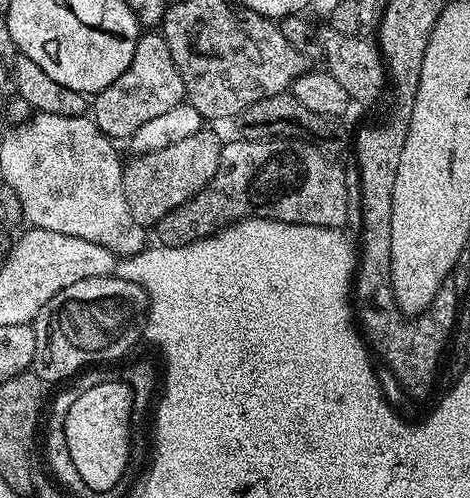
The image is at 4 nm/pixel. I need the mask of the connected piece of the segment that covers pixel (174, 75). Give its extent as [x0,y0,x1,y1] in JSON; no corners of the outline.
[93,32,184,140]

